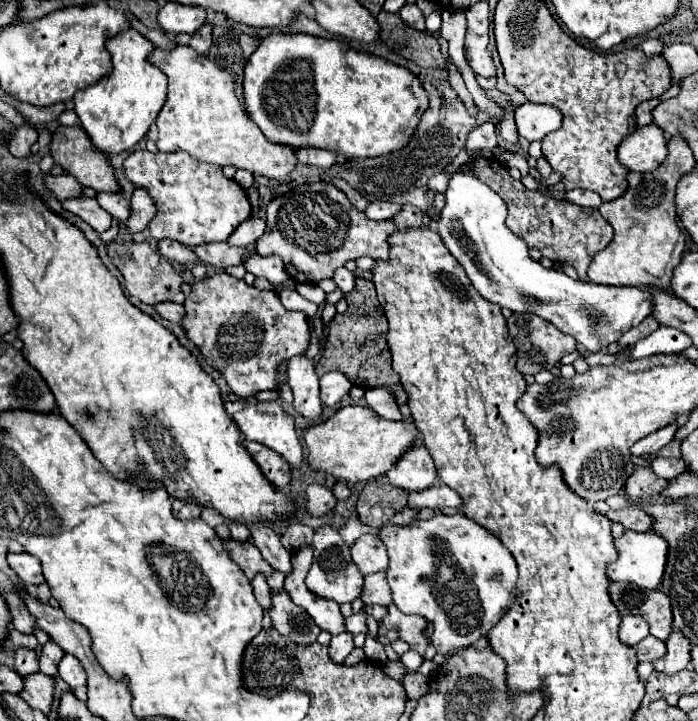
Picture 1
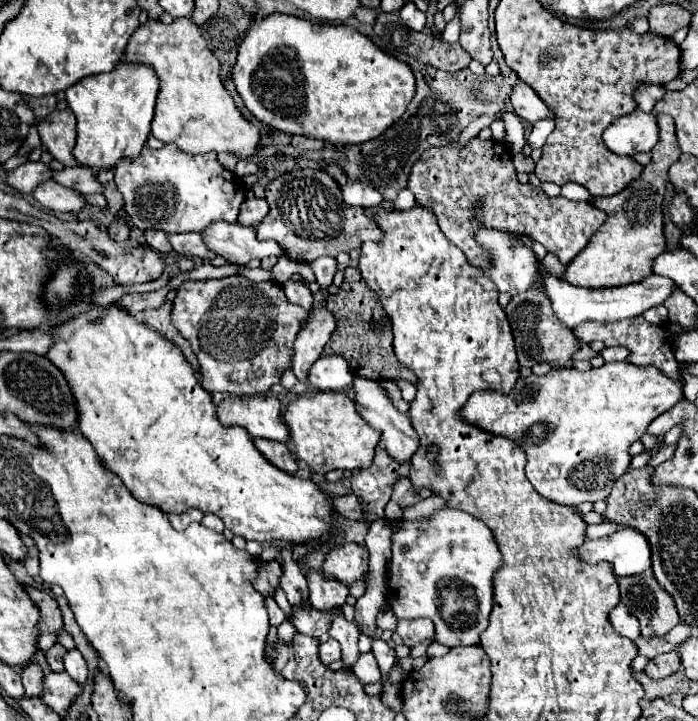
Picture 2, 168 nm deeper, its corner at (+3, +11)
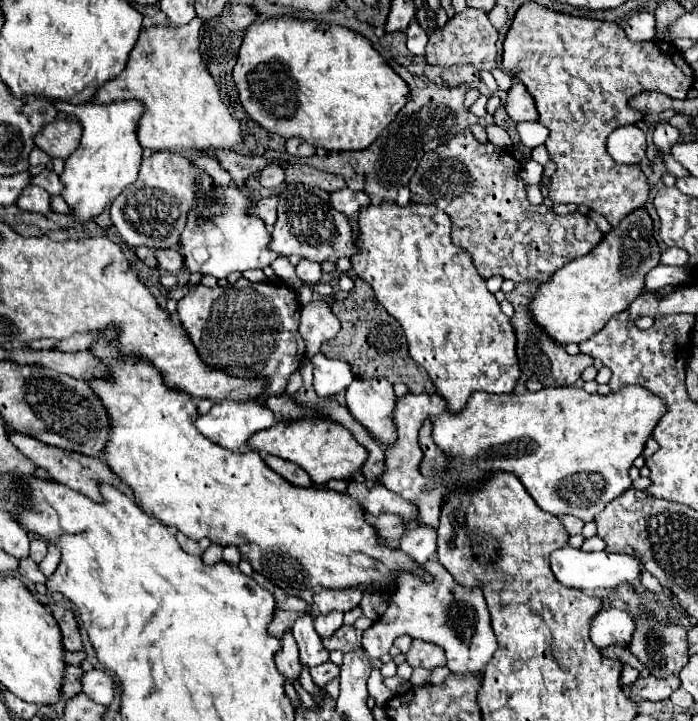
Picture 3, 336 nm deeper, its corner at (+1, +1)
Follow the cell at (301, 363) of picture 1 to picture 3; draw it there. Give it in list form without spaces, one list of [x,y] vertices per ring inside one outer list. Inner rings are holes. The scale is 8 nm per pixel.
[[[313,299],[311,303],[303,305],[299,333],[305,341],[305,351],[307,351],[309,359],[313,355],[317,355],[321,345],[325,341],[333,339],[339,333],[339,329],[341,329],[339,319],[331,313],[327,301]]]

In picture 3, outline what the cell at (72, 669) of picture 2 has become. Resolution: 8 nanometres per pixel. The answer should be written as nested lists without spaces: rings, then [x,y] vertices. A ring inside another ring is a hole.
[[[91,669],[83,673],[81,687],[83,687],[83,693],[89,695],[95,703],[109,705],[113,699],[113,679],[105,671]]]

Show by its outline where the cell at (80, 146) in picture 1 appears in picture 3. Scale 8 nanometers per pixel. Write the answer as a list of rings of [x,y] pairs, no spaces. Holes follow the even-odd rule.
[[[53,121],[45,125],[37,137],[35,145],[43,149],[53,159],[67,159],[79,145],[81,125],[77,121]]]

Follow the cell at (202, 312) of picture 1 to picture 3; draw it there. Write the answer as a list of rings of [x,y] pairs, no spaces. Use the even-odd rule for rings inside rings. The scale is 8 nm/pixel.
[[[239,277],[235,283],[229,283],[225,287],[195,285],[183,299],[179,299],[177,305],[179,321],[187,331],[191,343],[195,345],[201,361],[205,361],[207,367],[223,371],[231,377],[265,379],[265,397],[283,395],[289,385],[291,373],[297,371],[305,359],[305,345],[297,331],[299,313],[301,305],[291,287],[275,283],[251,283],[245,277]]]

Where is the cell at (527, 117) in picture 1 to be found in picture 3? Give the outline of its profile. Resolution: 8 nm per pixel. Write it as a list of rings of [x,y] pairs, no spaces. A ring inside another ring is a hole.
[[[517,83],[517,85],[513,85],[509,89],[509,97],[507,97],[505,109],[507,109],[509,117],[515,123],[521,123],[521,121],[537,121],[539,119],[539,113],[535,109],[535,101],[533,101],[533,97],[529,95],[529,91],[525,89],[523,83]]]

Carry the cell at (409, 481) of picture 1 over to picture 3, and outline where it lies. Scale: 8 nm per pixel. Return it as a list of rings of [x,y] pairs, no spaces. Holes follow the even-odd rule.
[[[355,379],[347,387],[347,407],[351,415],[383,447],[397,441],[397,427],[393,421],[395,401],[393,385],[385,379]]]

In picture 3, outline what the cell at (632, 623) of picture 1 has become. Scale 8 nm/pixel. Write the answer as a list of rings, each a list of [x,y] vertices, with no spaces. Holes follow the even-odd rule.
[[[617,607],[603,609],[593,621],[591,621],[591,641],[597,647],[609,647],[617,643],[631,643],[635,625],[625,611]]]

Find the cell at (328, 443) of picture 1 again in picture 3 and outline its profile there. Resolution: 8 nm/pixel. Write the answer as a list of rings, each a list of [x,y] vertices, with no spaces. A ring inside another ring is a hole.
[[[325,417],[279,421],[271,429],[257,431],[247,445],[253,451],[265,451],[269,455],[297,463],[309,473],[315,485],[325,485],[331,479],[349,481],[355,473],[361,471],[365,459],[369,457],[369,451],[361,443],[357,443],[357,439],[351,435],[347,427]]]

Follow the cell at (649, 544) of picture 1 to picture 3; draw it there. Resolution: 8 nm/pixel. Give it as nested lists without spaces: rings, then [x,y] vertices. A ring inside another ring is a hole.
[[[563,547],[551,553],[551,569],[559,583],[565,587],[575,587],[581,591],[597,591],[597,589],[613,589],[621,583],[639,583],[641,579],[641,561],[635,555],[625,553],[609,553],[609,551],[597,551],[597,553],[585,553],[583,549]]]

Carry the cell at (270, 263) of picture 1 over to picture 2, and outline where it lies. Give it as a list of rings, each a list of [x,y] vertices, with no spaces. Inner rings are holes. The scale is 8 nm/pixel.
[[[213,221],[201,235],[203,235],[203,243],[207,245],[207,249],[239,265],[245,265],[251,259],[283,255],[283,249],[277,243],[257,241],[255,229],[243,227],[239,223]]]

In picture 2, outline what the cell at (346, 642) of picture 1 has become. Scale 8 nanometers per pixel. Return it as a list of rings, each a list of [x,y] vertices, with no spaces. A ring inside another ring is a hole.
[[[329,639],[319,645],[319,659],[323,665],[331,665],[333,661],[339,661],[339,643],[335,639]]]

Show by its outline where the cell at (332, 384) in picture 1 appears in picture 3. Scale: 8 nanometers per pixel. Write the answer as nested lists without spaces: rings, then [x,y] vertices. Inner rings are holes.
[[[315,355],[313,363],[313,387],[319,397],[333,397],[339,391],[345,391],[355,379],[349,363],[339,359],[327,359],[325,355]]]

